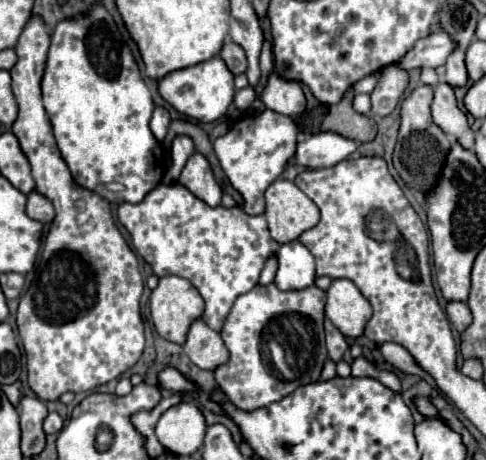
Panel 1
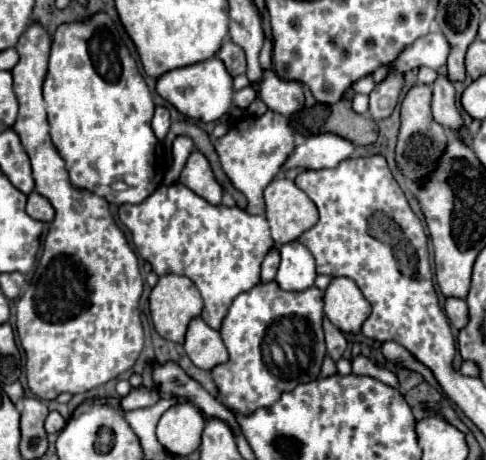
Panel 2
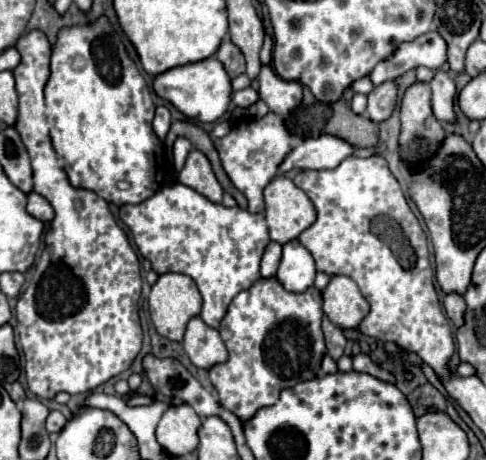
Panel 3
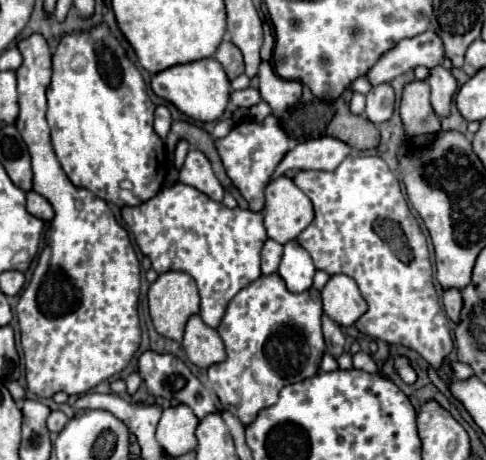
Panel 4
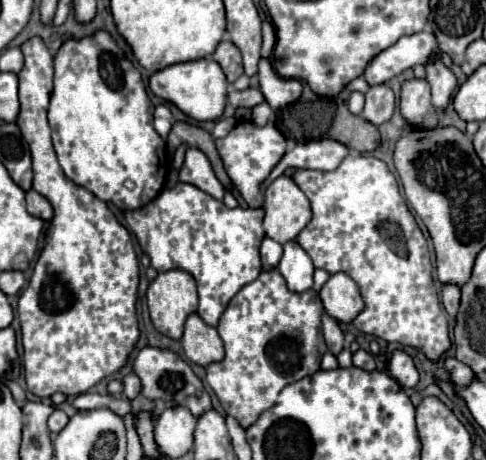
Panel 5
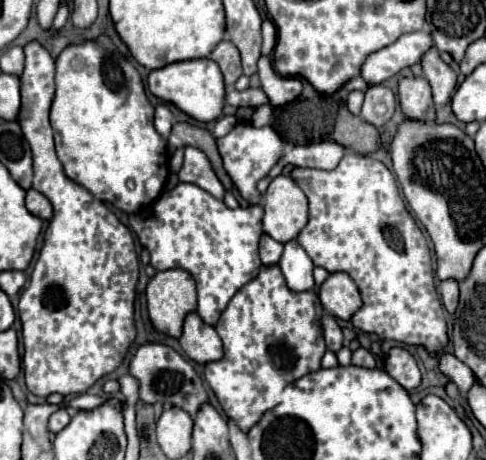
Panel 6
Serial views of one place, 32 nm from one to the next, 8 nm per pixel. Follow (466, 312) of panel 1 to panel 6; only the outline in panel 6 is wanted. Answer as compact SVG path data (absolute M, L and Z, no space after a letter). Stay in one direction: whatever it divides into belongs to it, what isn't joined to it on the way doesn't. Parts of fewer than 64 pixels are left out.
M444 280L440 284L440 296L442 296L444 308L450 314L454 314L458 308L458 282L456 280Z

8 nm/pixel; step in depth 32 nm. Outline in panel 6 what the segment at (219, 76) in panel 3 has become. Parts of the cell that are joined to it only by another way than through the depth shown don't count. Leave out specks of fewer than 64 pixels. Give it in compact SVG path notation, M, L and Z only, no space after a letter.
M200 58L200 60L186 60L186 62L168 64L160 70L150 72L148 88L154 96L176 104L184 114L192 116L198 122L210 122L210 120L218 120L222 116L226 84L224 84L224 76L214 60Z

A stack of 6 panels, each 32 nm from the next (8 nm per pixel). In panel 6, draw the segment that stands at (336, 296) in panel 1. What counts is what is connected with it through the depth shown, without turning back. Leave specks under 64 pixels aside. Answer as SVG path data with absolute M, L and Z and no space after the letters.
M334 272L320 288L322 306L340 320L350 320L362 306L360 292L346 272Z

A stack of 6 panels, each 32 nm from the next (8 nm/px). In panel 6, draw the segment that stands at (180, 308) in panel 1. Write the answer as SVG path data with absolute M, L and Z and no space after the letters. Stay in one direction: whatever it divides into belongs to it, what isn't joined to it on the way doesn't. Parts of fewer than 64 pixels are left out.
M180 268L156 272L148 282L146 298L154 328L166 336L178 338L184 318L196 310L196 282Z

